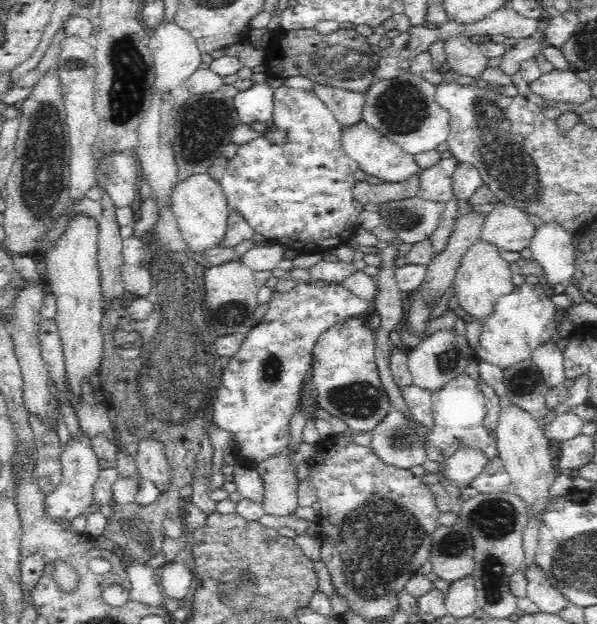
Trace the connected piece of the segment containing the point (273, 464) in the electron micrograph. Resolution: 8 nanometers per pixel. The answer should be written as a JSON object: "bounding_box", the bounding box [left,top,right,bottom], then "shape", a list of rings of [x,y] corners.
{"bounding_box":[254,446,300,516],"shape":[[[288,446],[273,457],[254,465],[264,484],[262,505],[266,514],[286,516],[298,505],[296,467],[300,457],[290,453]]]}

